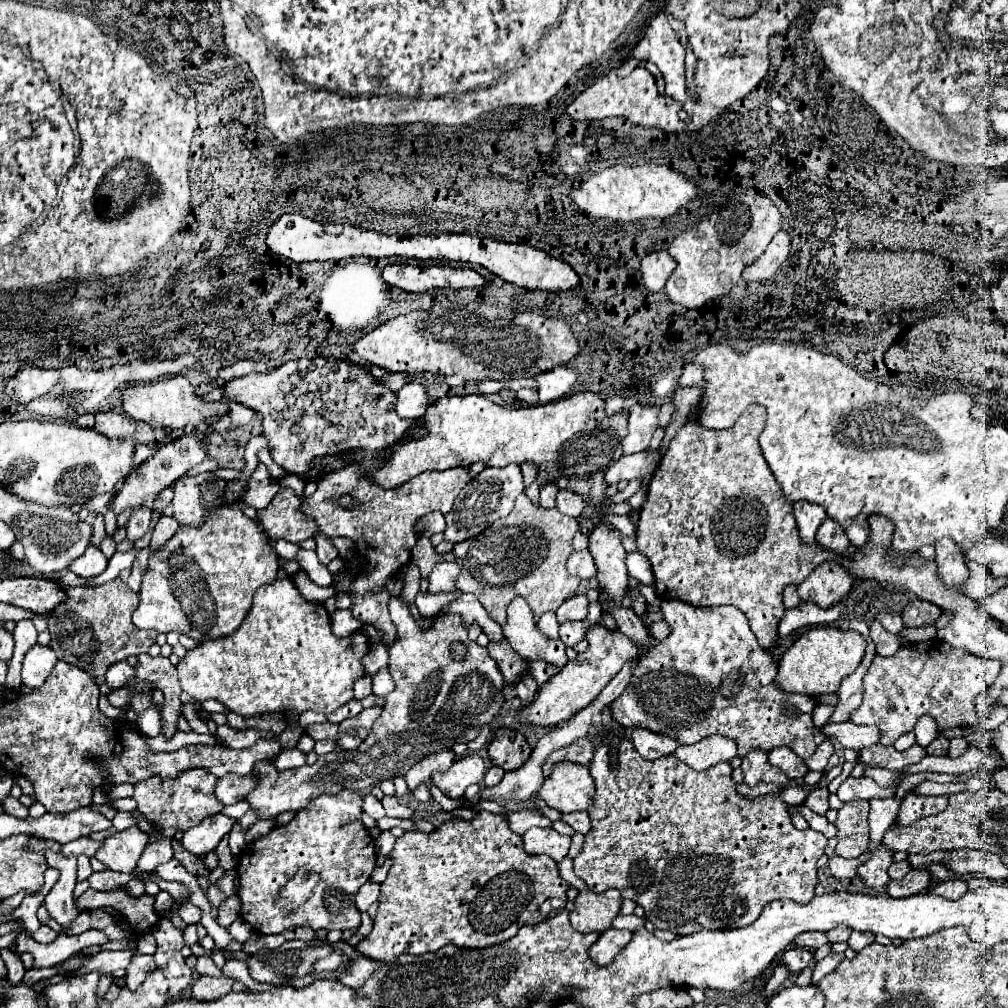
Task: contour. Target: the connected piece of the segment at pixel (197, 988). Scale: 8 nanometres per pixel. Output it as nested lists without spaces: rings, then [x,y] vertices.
[[[202,976],[192,986],[192,996],[196,1000],[216,1000],[216,998],[222,998],[224,994],[228,994],[232,990],[232,984],[234,984],[234,980],[226,978],[226,976],[220,976],[220,978]]]

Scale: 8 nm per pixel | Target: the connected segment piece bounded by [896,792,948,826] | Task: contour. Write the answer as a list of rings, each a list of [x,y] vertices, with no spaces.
[[[908,792],[904,796],[896,822],[900,822],[902,826],[910,826],[912,822],[916,822],[920,818],[938,814],[940,810],[944,810],[944,806],[948,806],[948,796],[930,798],[930,796],[916,796],[916,794]]]

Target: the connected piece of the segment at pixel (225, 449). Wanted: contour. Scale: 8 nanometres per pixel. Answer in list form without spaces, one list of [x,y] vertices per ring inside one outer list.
[[[222,444],[222,446],[206,445],[208,456],[216,458],[222,468],[234,468],[234,470],[244,470],[246,460],[244,460],[244,448],[238,444]]]

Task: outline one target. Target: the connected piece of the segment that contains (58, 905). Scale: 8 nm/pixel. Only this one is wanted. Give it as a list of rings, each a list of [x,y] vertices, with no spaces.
[[[46,850],[44,856],[48,860],[48,866],[60,870],[60,878],[46,894],[44,906],[60,926],[68,926],[78,916],[72,894],[76,886],[76,858],[64,858],[64,854],[54,850]]]

